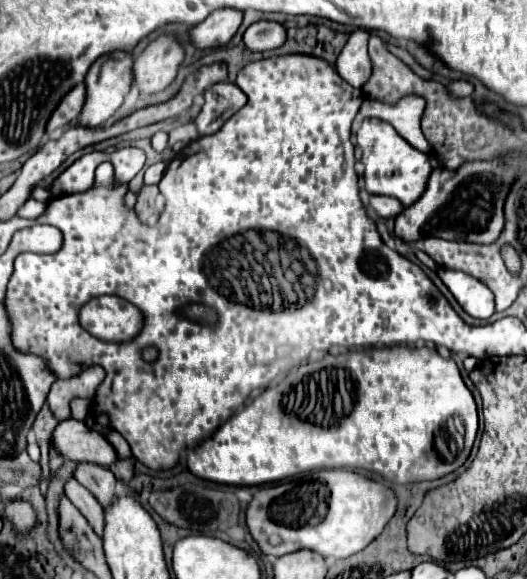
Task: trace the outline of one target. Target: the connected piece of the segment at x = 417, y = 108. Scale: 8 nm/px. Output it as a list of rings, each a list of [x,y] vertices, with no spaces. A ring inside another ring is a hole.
[[[417,95],[401,97],[397,103],[381,103],[381,101],[365,99],[361,103],[359,115],[363,119],[377,117],[377,119],[391,123],[397,129],[397,133],[405,141],[409,141],[409,145],[413,145],[421,153],[429,153],[431,151],[429,141],[425,139],[421,130],[421,115],[423,115],[425,106],[426,101]]]

